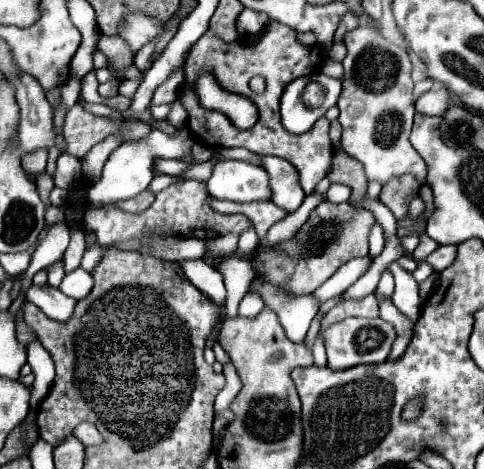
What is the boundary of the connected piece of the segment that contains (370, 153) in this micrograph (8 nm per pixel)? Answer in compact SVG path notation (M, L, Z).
M358 26L356 30L348 32L344 36L344 44L348 48L348 54L342 60L344 78L342 78L342 94L338 100L338 108L340 108L338 120L344 128L342 146L346 150L346 154L350 154L352 158L356 158L364 164L368 180L376 180L376 182L384 184L392 176L410 172L416 176L418 182L424 182L426 180L426 164L408 140L410 130L412 130L412 118L414 118L414 96L412 96L414 82L410 78L412 64L410 64L408 52L398 48L396 44L388 42L378 30L374 30L370 26Z

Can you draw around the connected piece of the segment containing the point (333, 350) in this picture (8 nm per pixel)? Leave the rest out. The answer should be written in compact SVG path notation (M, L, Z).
M346 318L328 326L322 332L324 348L328 354L328 366L332 370L346 370L358 364L378 364L384 362L390 354L392 342L396 338L394 328L382 318Z

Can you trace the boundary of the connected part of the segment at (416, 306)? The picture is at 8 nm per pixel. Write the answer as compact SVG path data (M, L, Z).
M392 262L388 266L388 270L392 272L392 276L396 280L396 288L392 294L394 306L398 310L402 310L404 314L408 314L408 318L412 318L416 322L420 318L420 310L422 310L422 300L418 296L418 282L398 262Z

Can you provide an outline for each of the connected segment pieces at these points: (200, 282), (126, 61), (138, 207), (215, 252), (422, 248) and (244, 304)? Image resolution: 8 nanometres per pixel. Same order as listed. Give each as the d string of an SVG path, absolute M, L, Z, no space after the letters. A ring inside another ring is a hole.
M178 260L184 276L208 298L212 298L216 304L222 306L226 292L224 292L224 282L220 278L220 272L210 266L206 260Z
M100 36L96 42L96 50L100 50L108 58L108 68L116 70L122 78L124 70L134 64L134 52L120 40L118 36Z
M146 188L146 192L140 192L138 196L134 196L130 200L120 200L120 202L116 202L116 206L126 212L144 212L146 208L152 206L152 202L154 202L154 192L150 188Z
M238 234L220 236L208 242L208 256L230 256L238 246Z
M422 234L422 236L420 236L420 244L418 244L418 248L414 250L414 254L412 254L412 256L414 256L418 262L422 262L422 260L424 260L424 256L432 254L436 248L438 248L438 244L436 244L430 236Z
M248 292L242 302L240 302L240 308L238 308L238 316L242 318L256 318L256 314L260 314L260 310L264 308L264 302L258 294L254 292Z

